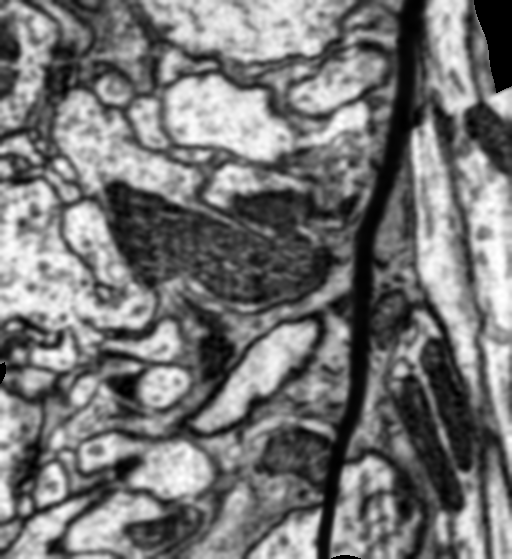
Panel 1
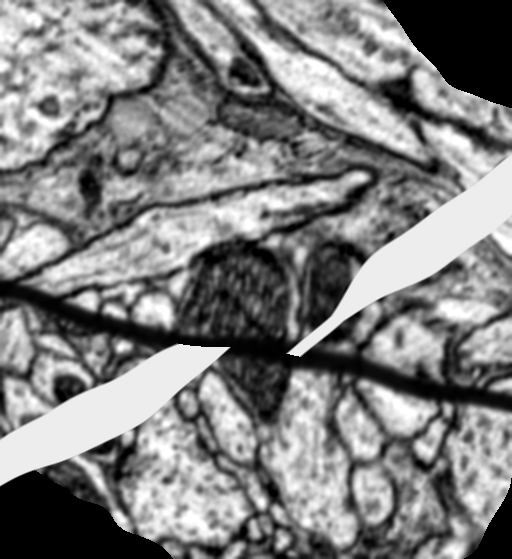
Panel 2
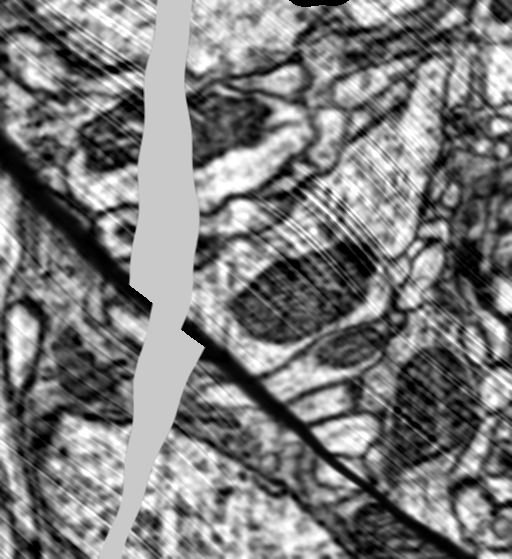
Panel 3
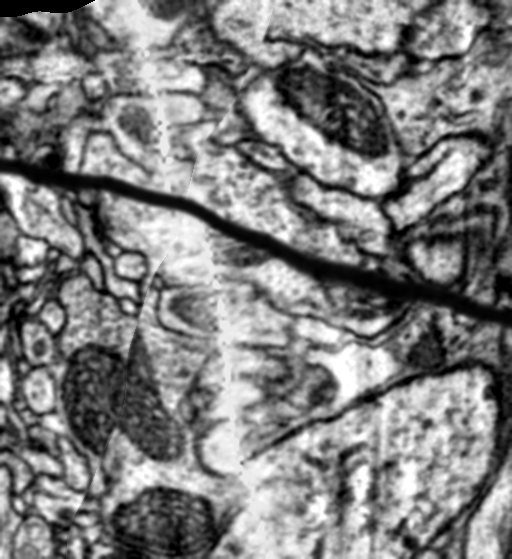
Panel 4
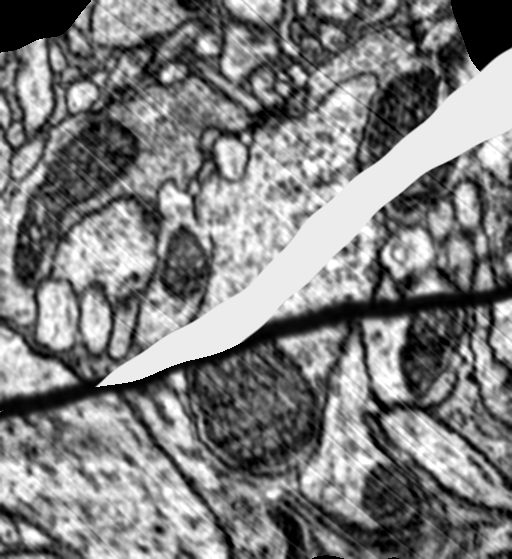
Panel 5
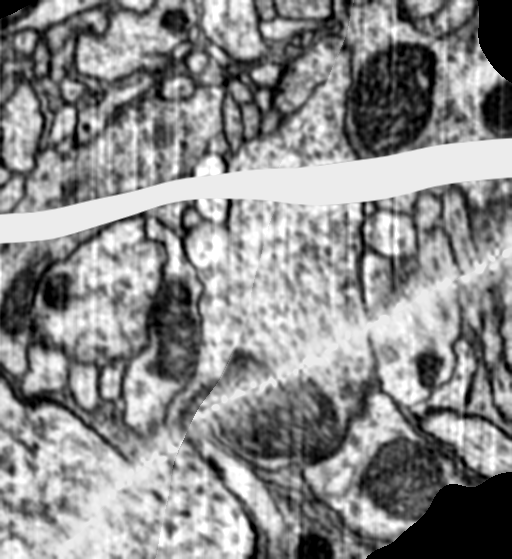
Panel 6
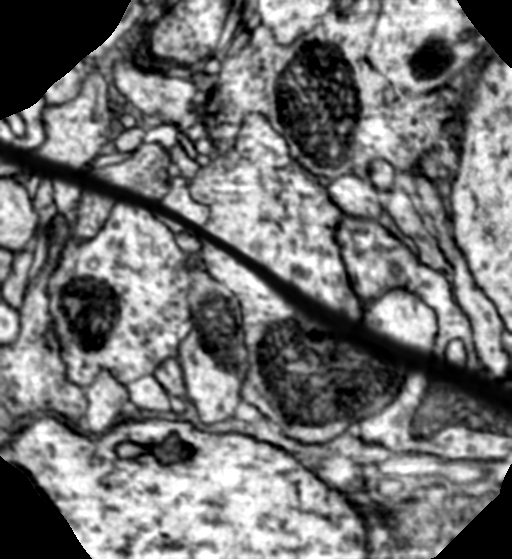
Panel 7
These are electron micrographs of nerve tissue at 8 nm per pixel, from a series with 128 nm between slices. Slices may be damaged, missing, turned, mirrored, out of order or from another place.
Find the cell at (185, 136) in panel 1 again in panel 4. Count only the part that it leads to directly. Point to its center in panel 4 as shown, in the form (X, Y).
(331, 125)

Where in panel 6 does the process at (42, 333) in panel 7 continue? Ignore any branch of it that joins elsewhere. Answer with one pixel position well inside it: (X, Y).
(152, 148)

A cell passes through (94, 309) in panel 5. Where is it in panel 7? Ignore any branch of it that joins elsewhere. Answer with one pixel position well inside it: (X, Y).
(146, 394)

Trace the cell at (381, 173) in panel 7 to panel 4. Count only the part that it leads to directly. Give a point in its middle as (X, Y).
(184, 109)

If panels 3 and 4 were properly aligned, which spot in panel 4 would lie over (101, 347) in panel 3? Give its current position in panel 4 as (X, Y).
(403, 316)

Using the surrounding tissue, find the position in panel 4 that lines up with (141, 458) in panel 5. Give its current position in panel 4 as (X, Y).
(396, 406)

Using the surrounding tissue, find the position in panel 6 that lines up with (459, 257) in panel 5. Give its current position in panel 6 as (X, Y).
(445, 229)

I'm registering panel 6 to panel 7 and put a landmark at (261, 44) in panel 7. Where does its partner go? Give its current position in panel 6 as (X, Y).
(364, 18)

